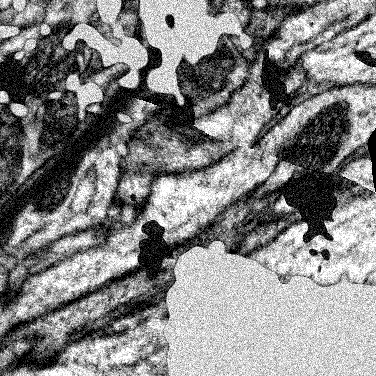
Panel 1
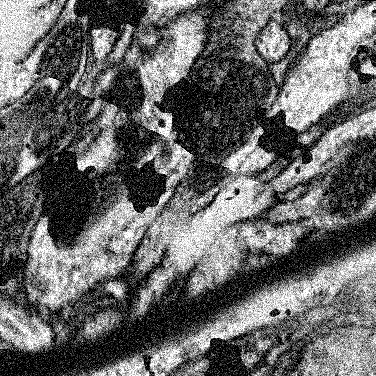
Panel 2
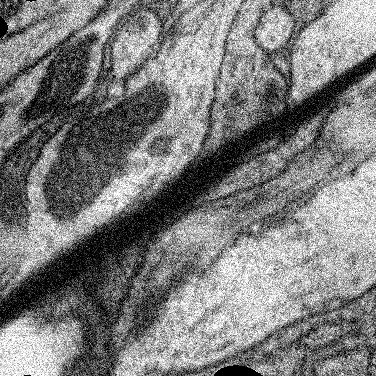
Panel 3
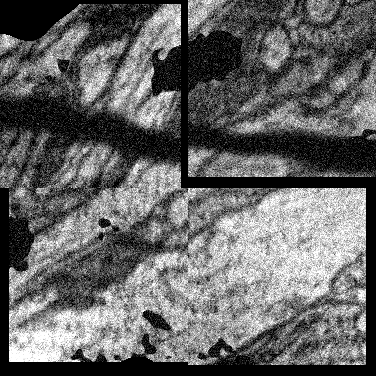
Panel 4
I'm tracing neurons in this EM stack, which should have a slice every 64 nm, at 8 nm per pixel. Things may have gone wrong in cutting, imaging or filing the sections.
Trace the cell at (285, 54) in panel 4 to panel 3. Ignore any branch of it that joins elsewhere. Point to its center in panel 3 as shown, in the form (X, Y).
(276, 28)

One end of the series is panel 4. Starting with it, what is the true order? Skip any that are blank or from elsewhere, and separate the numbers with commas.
4, 1, 2, 3

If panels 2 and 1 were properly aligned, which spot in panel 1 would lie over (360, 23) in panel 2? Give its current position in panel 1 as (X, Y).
(333, 6)

